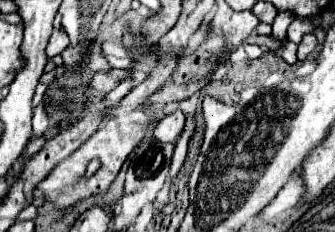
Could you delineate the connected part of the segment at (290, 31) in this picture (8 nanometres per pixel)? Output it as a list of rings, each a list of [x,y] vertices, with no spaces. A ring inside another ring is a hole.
[[[295,17],[287,29],[287,39],[299,44],[303,36],[314,31],[314,26],[309,19]]]

